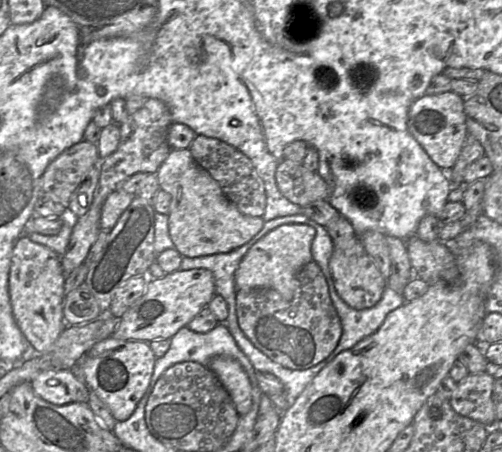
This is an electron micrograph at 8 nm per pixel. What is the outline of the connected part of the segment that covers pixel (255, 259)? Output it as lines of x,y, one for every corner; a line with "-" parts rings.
293,223
278,226
256,241
240,262
235,272
239,289
271,288
290,301
296,290
296,276
300,269
313,260
311,244
315,229
307,224

